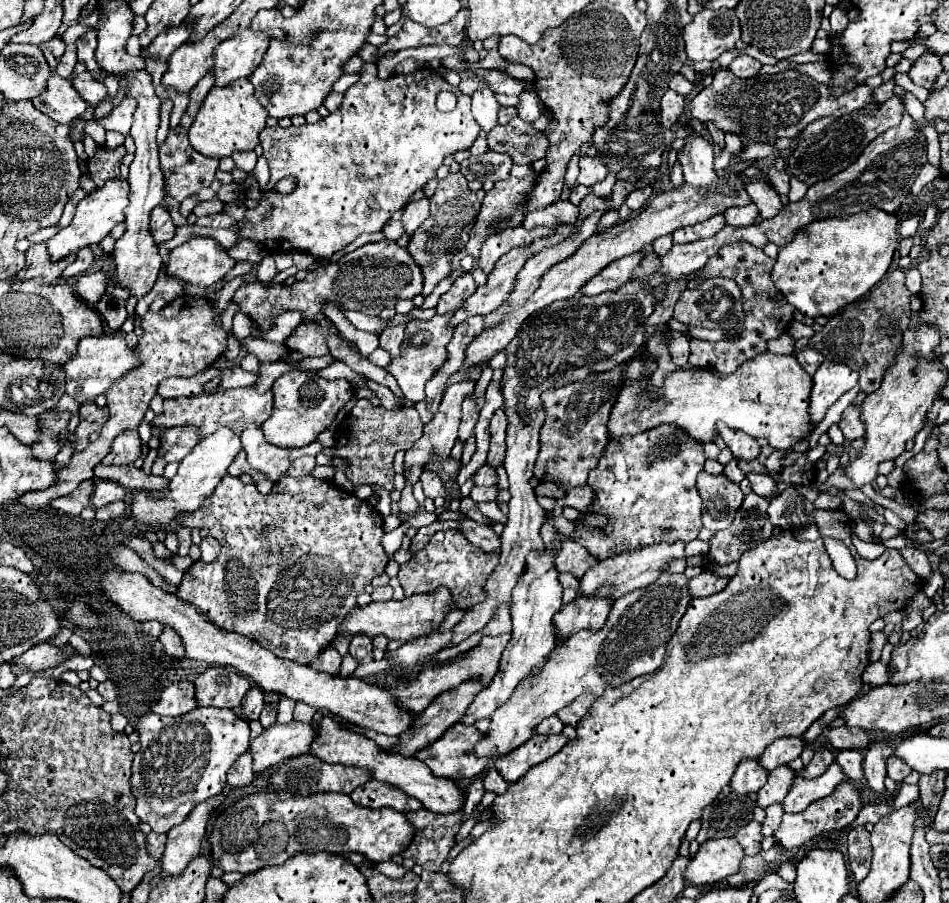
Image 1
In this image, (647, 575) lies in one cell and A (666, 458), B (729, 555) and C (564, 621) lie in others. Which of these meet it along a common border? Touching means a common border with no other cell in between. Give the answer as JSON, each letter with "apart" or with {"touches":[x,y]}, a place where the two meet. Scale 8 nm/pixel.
{"A":{"touches":[642,547]},"B":"apart","C":{"touches":[596,596]}}

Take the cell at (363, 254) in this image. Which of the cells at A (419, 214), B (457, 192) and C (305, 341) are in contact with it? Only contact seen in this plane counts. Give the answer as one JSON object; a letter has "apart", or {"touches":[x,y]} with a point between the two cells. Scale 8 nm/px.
{"A":{"touches":[403,225]},"B":{"touches":[418,266]},"C":{"touches":[315,320]}}

